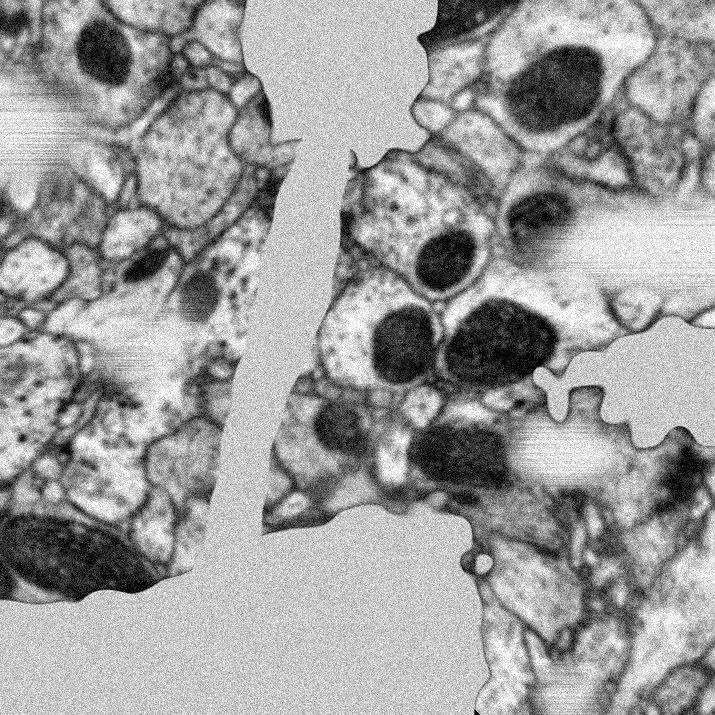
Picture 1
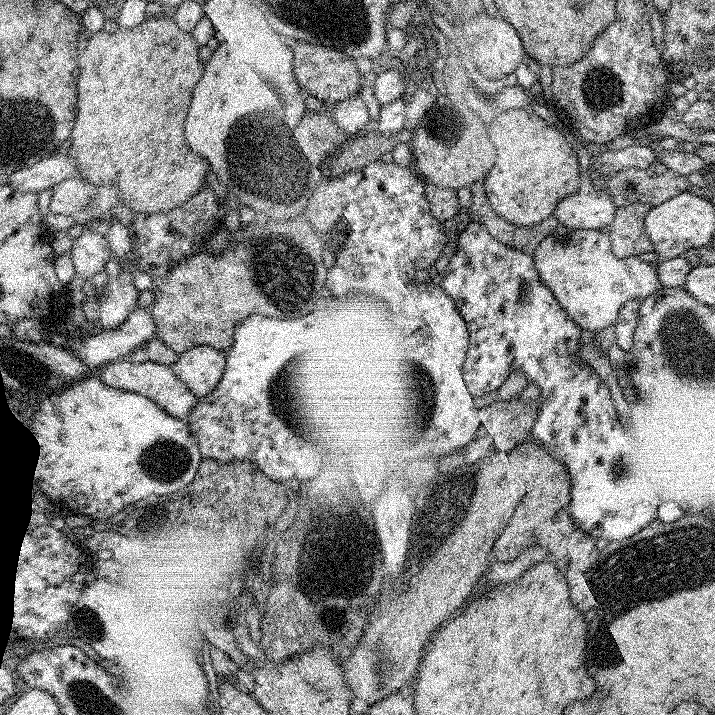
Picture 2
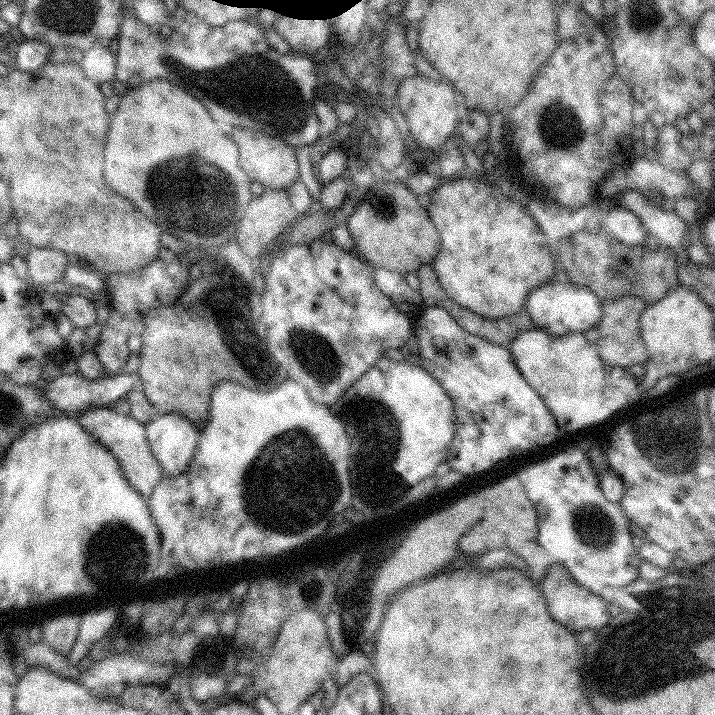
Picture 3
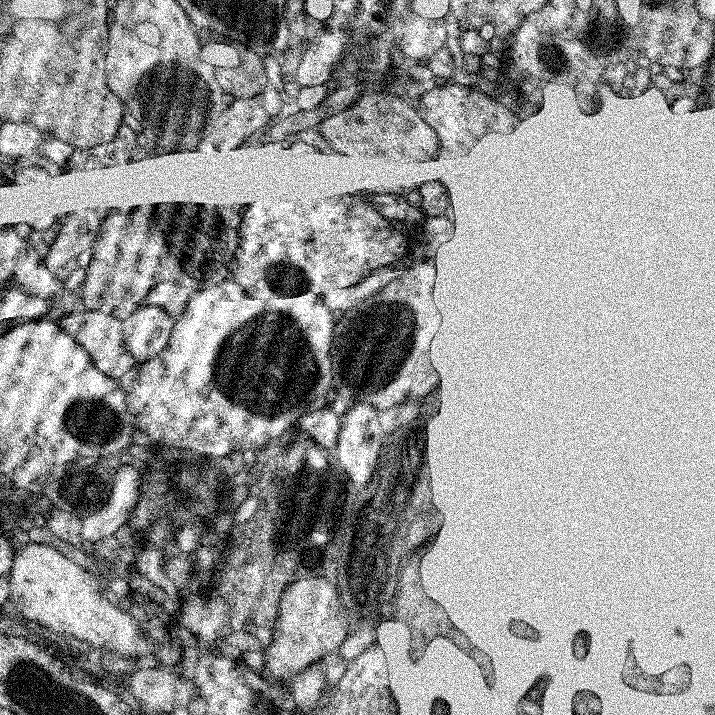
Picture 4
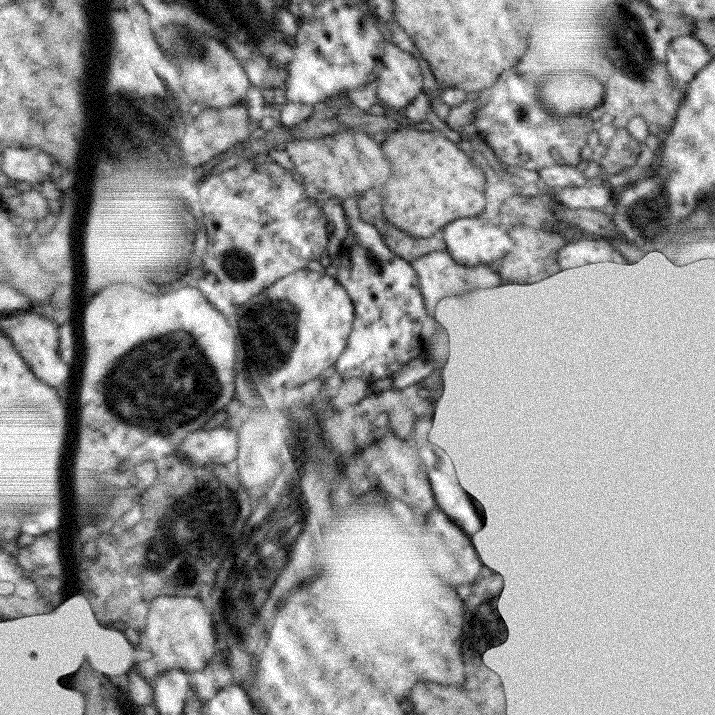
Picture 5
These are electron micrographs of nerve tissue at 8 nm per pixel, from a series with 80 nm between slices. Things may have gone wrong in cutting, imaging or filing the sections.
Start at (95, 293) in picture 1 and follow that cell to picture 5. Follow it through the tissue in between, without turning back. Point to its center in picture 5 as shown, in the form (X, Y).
(533, 264)

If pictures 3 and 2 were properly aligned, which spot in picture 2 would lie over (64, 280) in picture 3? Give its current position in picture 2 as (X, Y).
(85, 214)

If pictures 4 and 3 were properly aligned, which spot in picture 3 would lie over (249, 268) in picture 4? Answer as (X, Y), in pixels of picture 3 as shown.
(281, 337)

